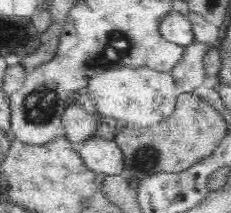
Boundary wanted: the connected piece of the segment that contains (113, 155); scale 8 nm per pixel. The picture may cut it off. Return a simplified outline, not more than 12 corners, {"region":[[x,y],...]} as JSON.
{"region":[[93,137],[78,155],[89,170],[104,176],[125,172],[115,141]]}

